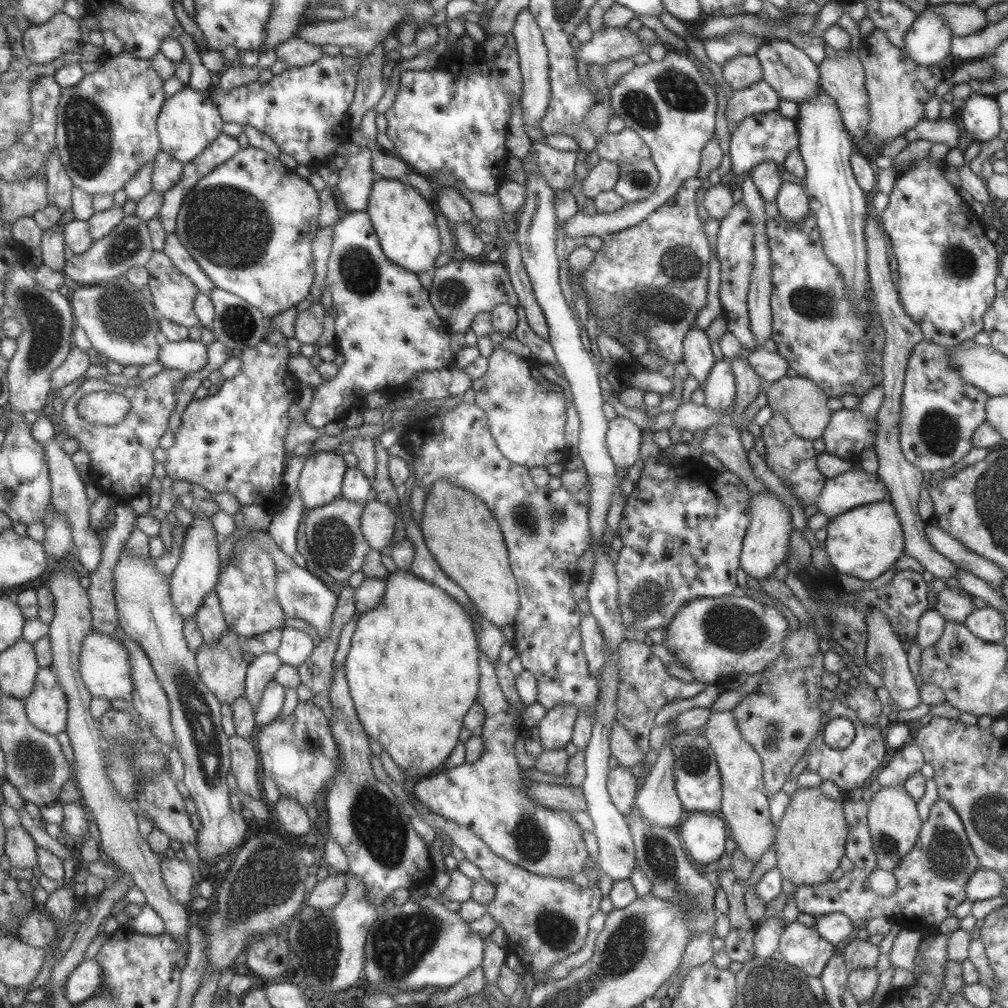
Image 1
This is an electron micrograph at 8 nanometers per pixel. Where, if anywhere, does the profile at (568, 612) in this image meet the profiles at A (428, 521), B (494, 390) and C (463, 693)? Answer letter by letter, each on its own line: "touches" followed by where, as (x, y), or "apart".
A: touches (499, 530)
B: touches (494, 439)
C: apart

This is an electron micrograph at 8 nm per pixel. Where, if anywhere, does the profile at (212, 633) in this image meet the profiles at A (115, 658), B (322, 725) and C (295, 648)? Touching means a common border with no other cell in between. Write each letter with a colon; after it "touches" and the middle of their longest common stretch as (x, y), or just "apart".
A: apart
B: apart
C: apart

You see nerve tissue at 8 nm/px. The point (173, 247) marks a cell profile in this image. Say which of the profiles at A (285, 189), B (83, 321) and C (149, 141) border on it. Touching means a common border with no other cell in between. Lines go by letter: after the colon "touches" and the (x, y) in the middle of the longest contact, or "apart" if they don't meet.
A: touches (194, 259)
B: apart
C: apart

